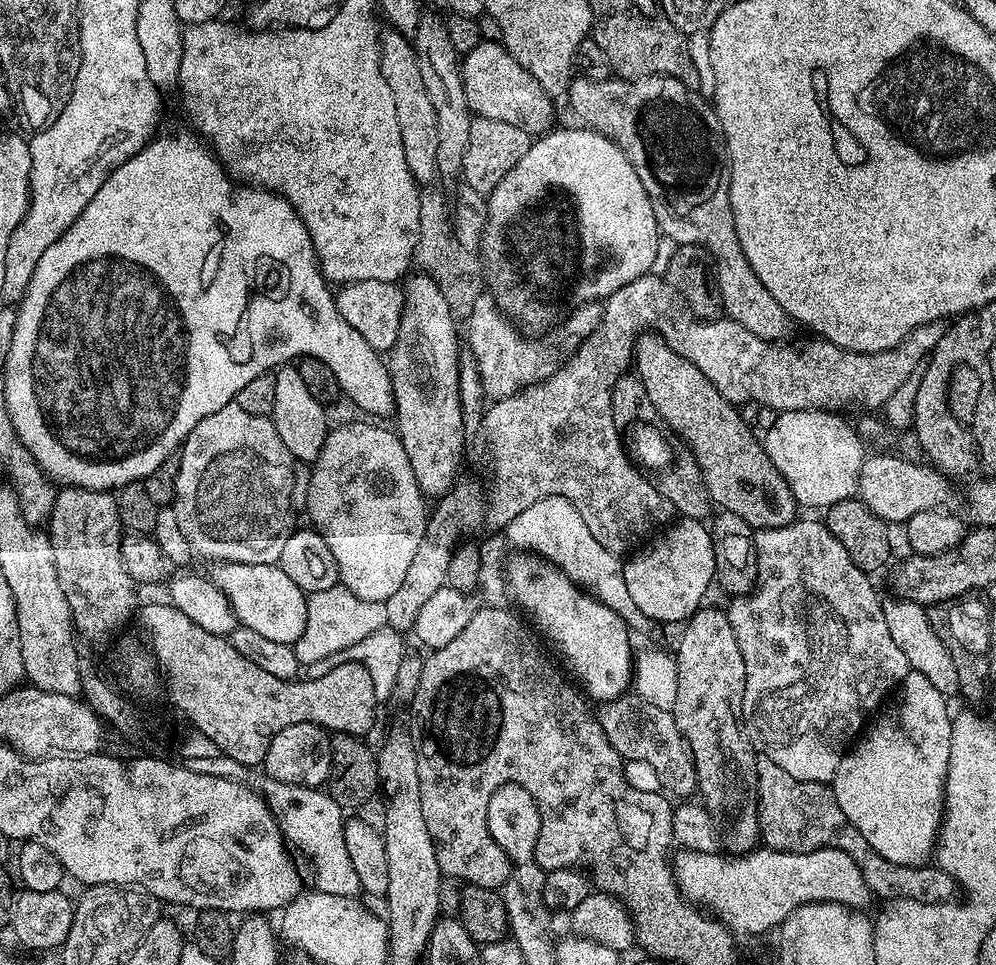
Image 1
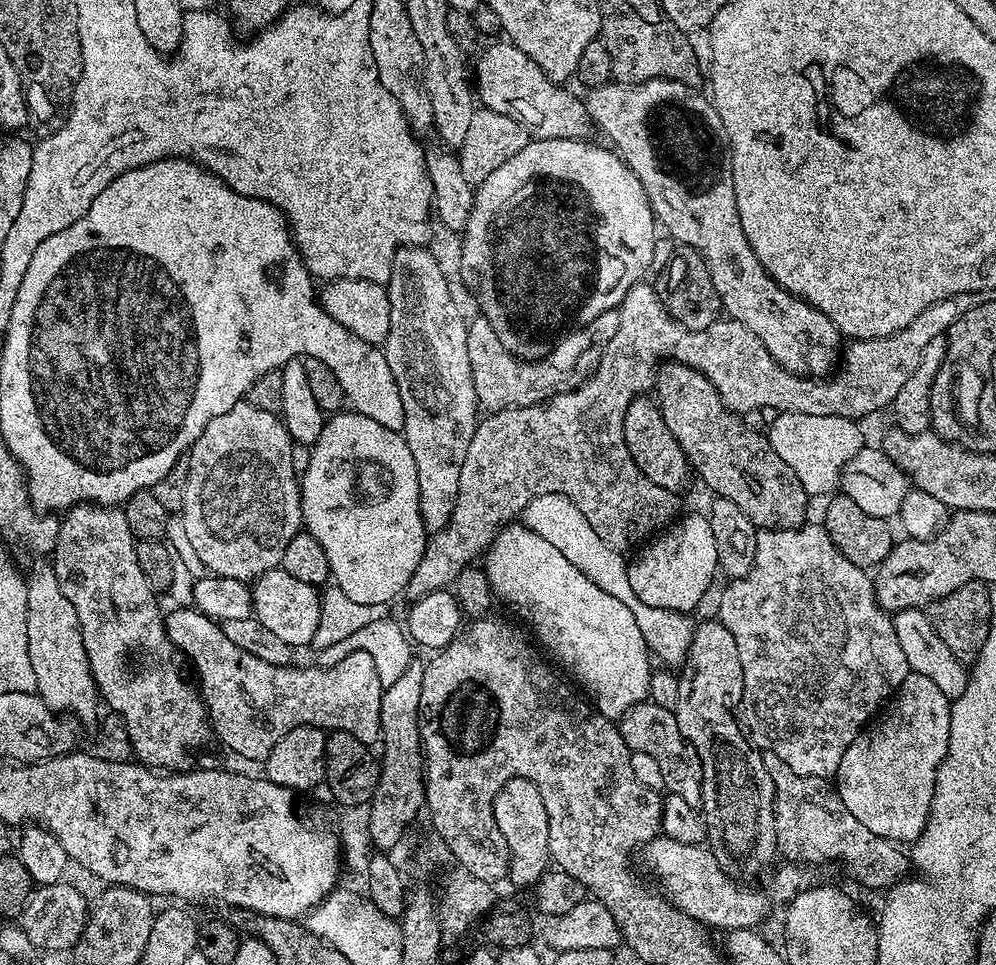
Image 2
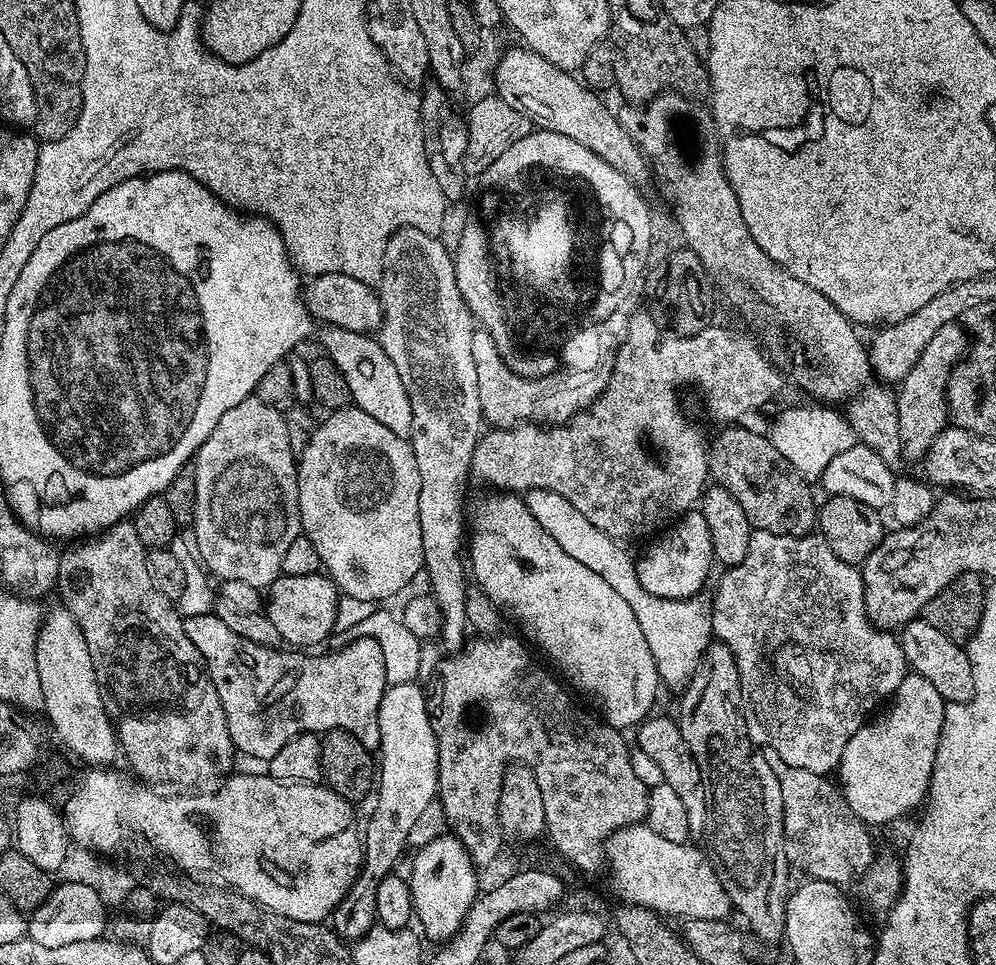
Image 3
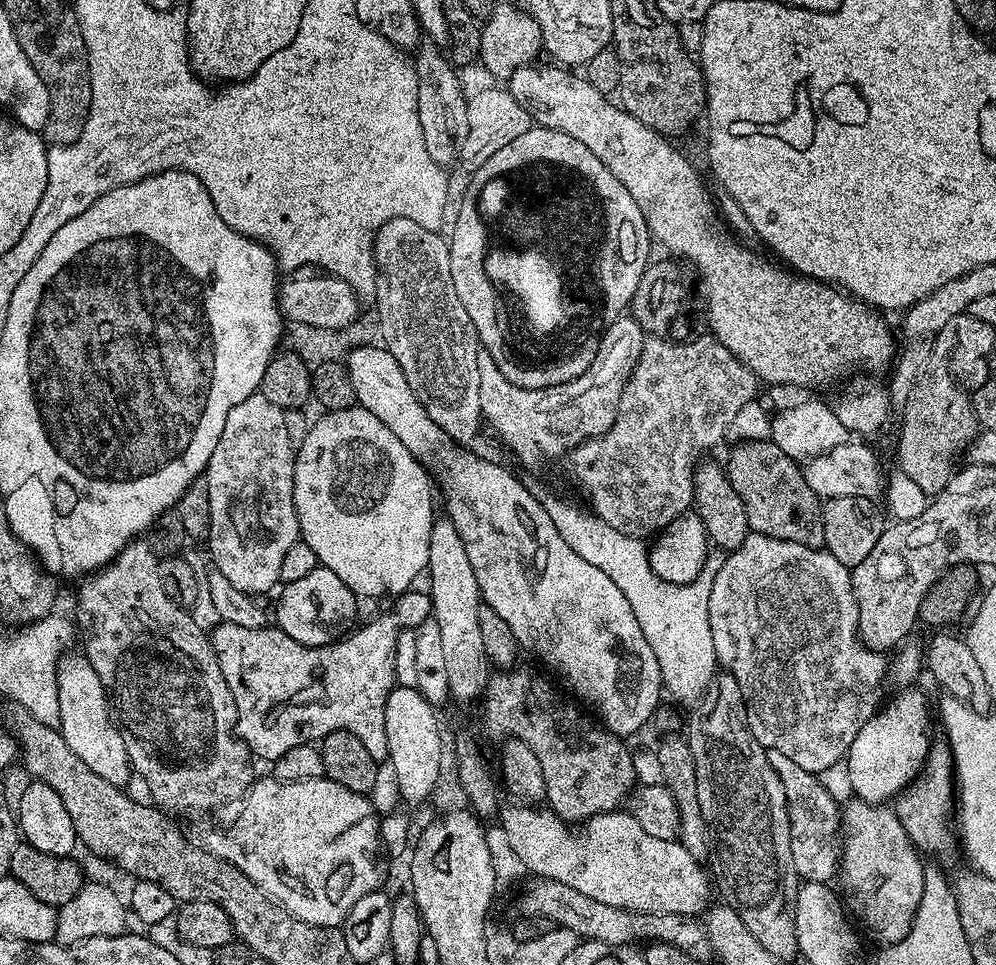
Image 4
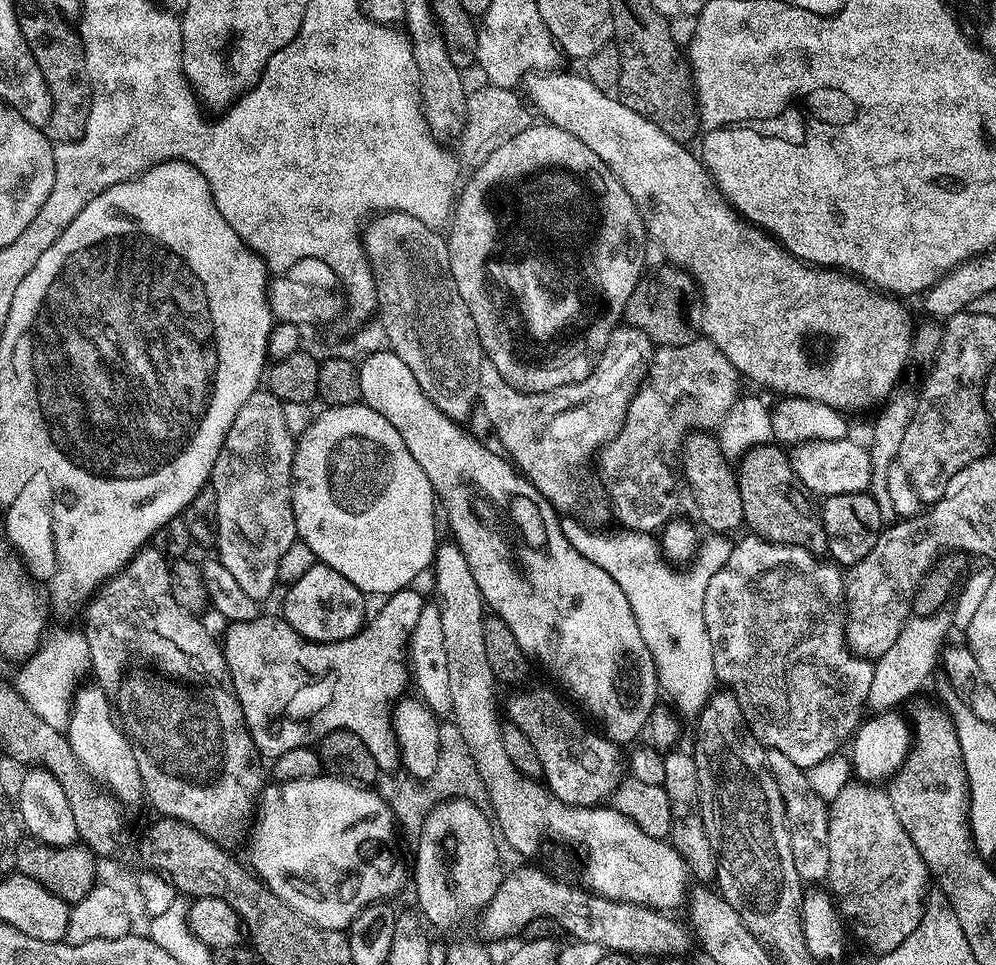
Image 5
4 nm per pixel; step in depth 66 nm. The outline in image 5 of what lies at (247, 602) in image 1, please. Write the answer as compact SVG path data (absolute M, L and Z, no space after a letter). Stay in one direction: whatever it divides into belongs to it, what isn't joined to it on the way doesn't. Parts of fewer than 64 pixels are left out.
M322 563L310 566L310 571L298 582L287 585L282 615L298 634L307 640L316 640L320 644L329 644L335 640L345 640L358 634L366 623L364 616L365 593L354 586L338 570Z

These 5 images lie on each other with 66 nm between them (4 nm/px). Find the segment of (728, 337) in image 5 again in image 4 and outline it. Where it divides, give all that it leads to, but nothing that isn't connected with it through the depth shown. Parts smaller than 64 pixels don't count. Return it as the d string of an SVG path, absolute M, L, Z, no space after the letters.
M535 63L520 67L507 81L508 91L527 107L539 127L553 128L562 134L570 134L574 142L582 142L582 146L586 146L586 150L590 150L594 158L598 158L598 162L602 162L606 170L610 170L610 174L614 174L614 178L618 178L618 182L630 190L630 198L638 202L638 210L642 210L642 218L651 239L661 240L673 257L687 262L695 275L704 279L704 292L708 295L707 331L722 346L726 346L734 358L742 361L756 375L757 381L789 384L792 388L824 388L850 375L856 367L865 368L868 372L880 372L888 363L893 363L898 352L896 340L892 337L891 326L880 317L883 315L877 309L831 283L793 274L775 259L767 260L743 248L731 236L733 233L721 223L717 209L716 212L712 209L712 196L703 178L672 145L675 143L669 142L654 129L647 128L619 103L611 104L608 101L611 99L605 93L594 90L594 86L590 86L583 75L575 76L572 73L575 71L564 66L536 67Z

